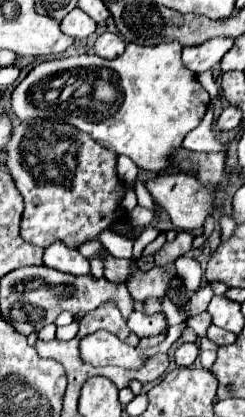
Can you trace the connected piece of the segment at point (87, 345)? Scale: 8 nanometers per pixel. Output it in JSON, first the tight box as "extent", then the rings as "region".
{"extent":[80,330,166,368],"region":[[[98,330],[94,336],[86,336],[80,344],[82,358],[84,362],[92,366],[122,366],[122,368],[140,368],[147,359],[141,357],[141,352],[147,348],[154,347],[162,343],[166,334],[148,336],[140,338],[137,347],[124,344],[118,336]]]}

